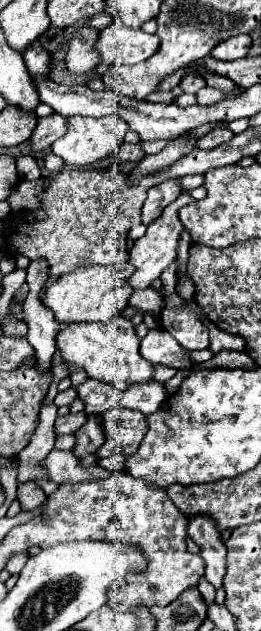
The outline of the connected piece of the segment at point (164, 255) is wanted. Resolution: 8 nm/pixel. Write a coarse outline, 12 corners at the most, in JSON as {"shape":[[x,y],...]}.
{"shape":[[185,192],[135,240],[127,282],[145,290],[175,260]]}

